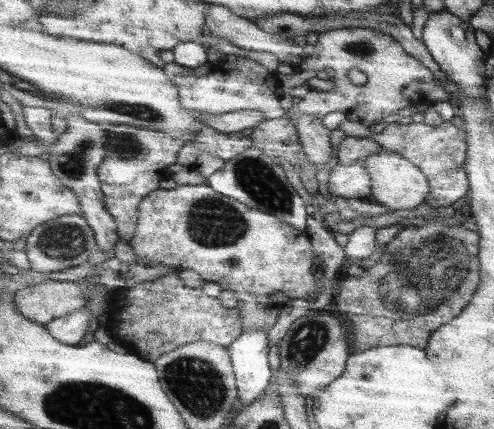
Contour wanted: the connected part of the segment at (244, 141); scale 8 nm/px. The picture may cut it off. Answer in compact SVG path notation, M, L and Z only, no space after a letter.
M203 126L199 132L199 142L195 142L187 150L183 150L183 154L179 156L179 164L195 166L197 156L203 152L219 154L227 162L227 160L233 160L235 156L243 154L247 148L255 148L255 144L253 144L251 136L245 136L243 132L219 134L211 126Z

